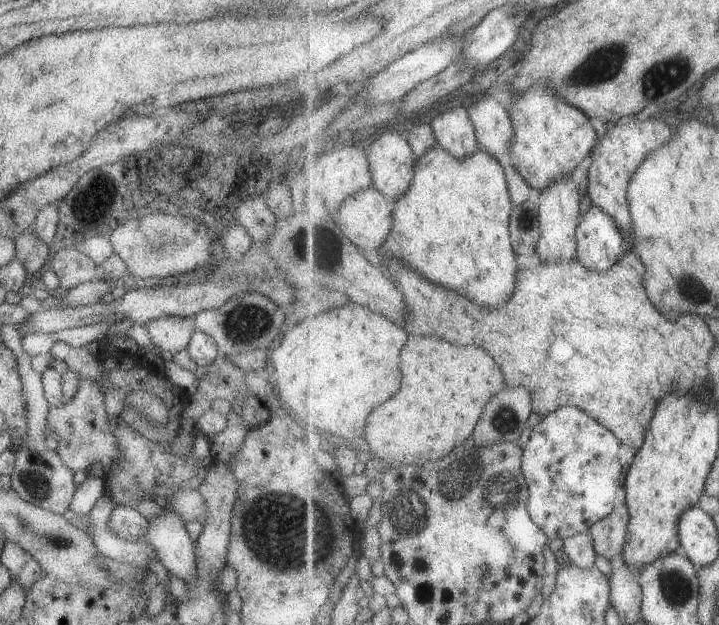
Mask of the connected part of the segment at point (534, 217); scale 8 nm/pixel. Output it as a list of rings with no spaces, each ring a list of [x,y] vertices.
[[[534,198],[514,205],[510,220],[512,243],[517,255],[535,254],[541,236],[540,206]]]

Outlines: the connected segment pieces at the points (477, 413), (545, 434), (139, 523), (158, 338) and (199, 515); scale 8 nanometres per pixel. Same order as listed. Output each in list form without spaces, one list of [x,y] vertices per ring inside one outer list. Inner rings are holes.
[[[411,336],[409,346],[405,346],[401,354],[401,368],[405,370],[405,386],[401,386],[399,394],[368,416],[368,432],[364,437],[377,460],[385,466],[393,466],[397,462],[423,466],[427,461],[447,457],[473,436],[488,402],[507,386],[504,372],[490,352],[477,346],[457,346],[441,338]]]
[[[565,405],[555,410],[532,428],[524,448],[522,470],[530,486],[529,510],[533,522],[545,531],[549,540],[565,540],[579,533],[588,532],[593,525],[611,515],[615,507],[615,494],[621,484],[623,466],[619,460],[620,439],[612,430],[603,426],[587,411],[573,405]]]
[[[116,506],[108,518],[110,531],[126,541],[139,541],[145,536],[149,522],[133,507]]]
[[[159,317],[145,326],[150,342],[171,354],[185,348],[196,330],[194,317]]]
[[[189,489],[172,490],[173,497],[168,497],[167,502],[172,510],[184,520],[184,522],[199,522],[201,526],[206,523],[207,507],[199,491]]]

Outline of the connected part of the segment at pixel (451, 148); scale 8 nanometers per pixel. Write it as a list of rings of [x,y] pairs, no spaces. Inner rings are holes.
[[[457,107],[431,122],[438,146],[458,159],[472,157],[480,148],[474,122],[468,109]]]

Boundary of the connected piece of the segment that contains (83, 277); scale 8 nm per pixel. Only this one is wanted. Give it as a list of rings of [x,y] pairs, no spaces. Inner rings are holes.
[[[65,245],[54,252],[50,269],[58,277],[59,286],[69,290],[76,284],[93,280],[94,262],[76,246]]]

